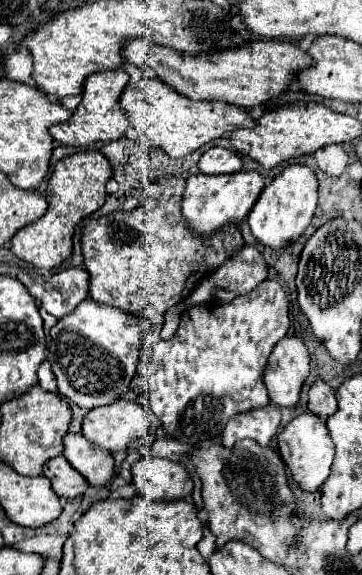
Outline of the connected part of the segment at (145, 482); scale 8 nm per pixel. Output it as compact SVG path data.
M141 457L131 467L136 493L153 501L175 501L191 495L193 481L181 463L163 457Z

